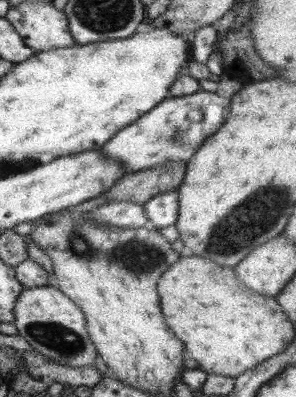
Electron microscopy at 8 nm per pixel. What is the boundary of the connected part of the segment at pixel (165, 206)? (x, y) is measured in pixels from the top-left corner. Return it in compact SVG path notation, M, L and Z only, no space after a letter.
M173 192L161 193L143 204L145 216L149 218L151 228L160 230L163 227L175 225L178 218L178 194Z

